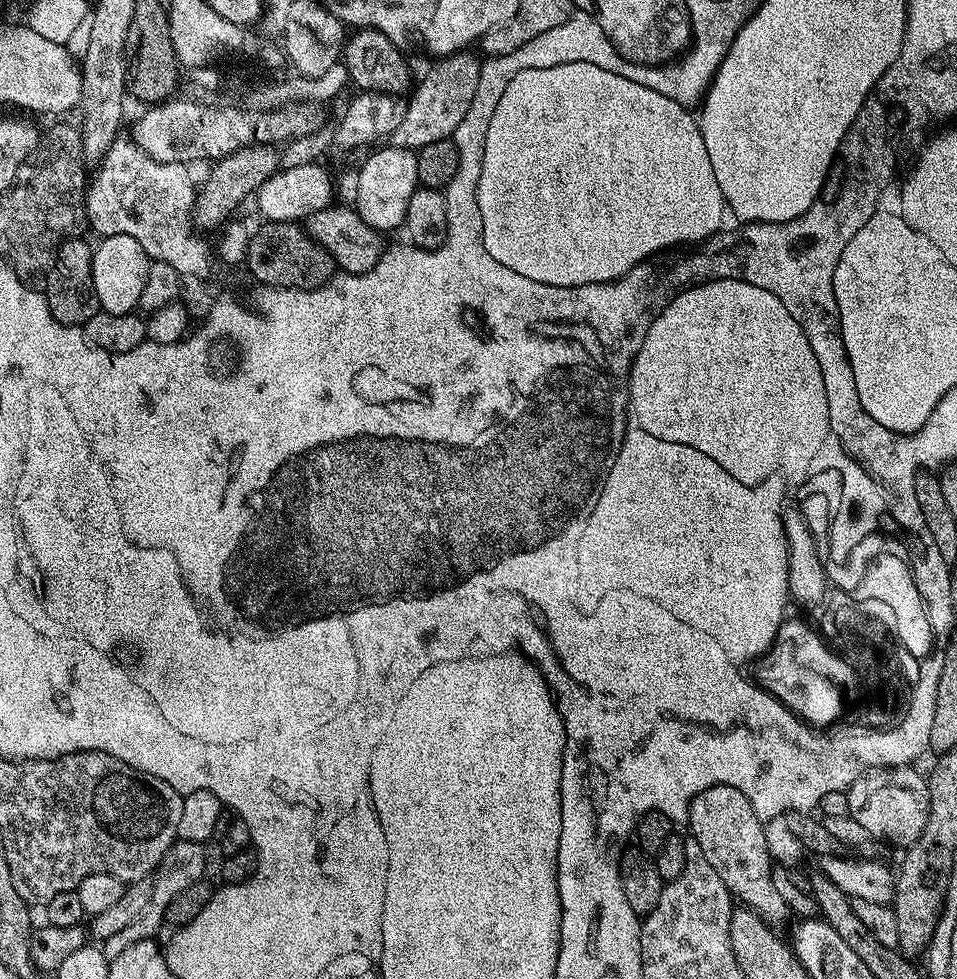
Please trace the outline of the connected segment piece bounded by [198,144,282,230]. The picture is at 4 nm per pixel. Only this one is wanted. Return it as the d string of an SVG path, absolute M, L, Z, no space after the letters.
M251 144L248 148L240 148L234 154L224 156L215 161L205 178L204 184L198 188L198 224L201 229L219 229L233 215L232 212L244 199L251 197L262 182L266 182L281 171L282 156L275 147L267 144Z

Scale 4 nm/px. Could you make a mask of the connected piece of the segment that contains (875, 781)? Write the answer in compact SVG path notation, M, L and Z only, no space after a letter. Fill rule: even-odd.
M912 766L872 768L863 772L846 790L848 815L865 827L873 841L882 840L894 846L907 848L922 834L926 818L929 817L929 788L925 775L918 774L914 769Z

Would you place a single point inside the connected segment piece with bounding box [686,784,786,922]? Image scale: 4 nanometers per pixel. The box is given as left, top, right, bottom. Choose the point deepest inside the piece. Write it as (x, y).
(731, 837)

